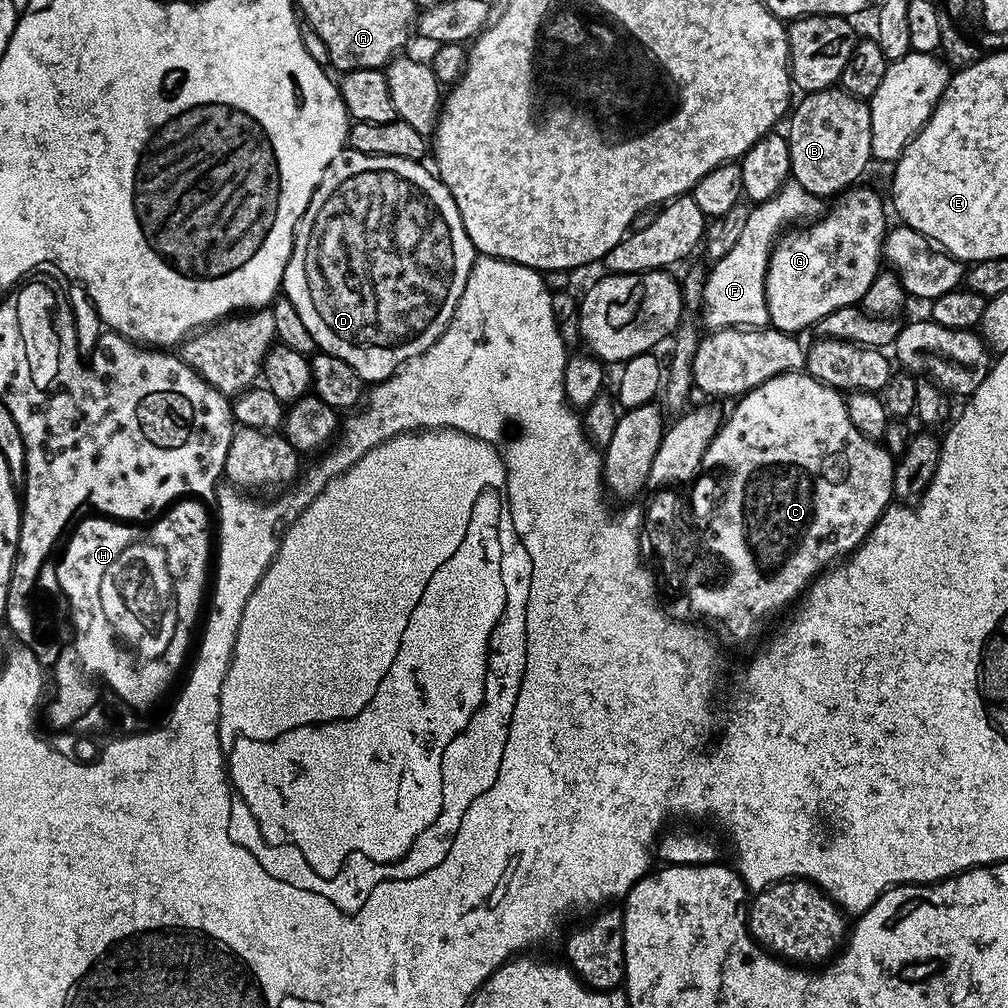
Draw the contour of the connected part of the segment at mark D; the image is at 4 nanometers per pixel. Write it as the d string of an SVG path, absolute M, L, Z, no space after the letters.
M345 147L338 154L338 158L334 158L334 162L326 166L322 182L318 182L292 241L292 253L284 271L283 295L293 303L294 310L302 318L302 323L309 330L317 349L342 358L342 362L349 364L364 382L379 382L390 378L407 360L422 355L442 335L444 327L452 321L454 310L462 298L462 290L470 278L472 264L478 255L462 226L462 218L450 190L431 167L428 169L423 168L424 166L419 160L362 154L358 150Z

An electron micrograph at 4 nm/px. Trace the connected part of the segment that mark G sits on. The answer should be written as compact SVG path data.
M852 186L847 189L835 201L836 204L827 209L819 219L811 221L801 232L792 233L788 230L783 233L772 245L772 250L769 254L768 269L765 272L765 304L768 311L768 324L776 328L779 332L789 334L800 334L803 328L811 329L822 318L826 318L826 314L830 314L839 308L845 308L851 304L859 305L864 299L866 290L870 290L870 282L874 282L876 273L882 268L882 253L884 251L884 237L886 235L886 223L884 224L884 204L886 208L886 200L879 196L872 188L860 188L861 186Z

